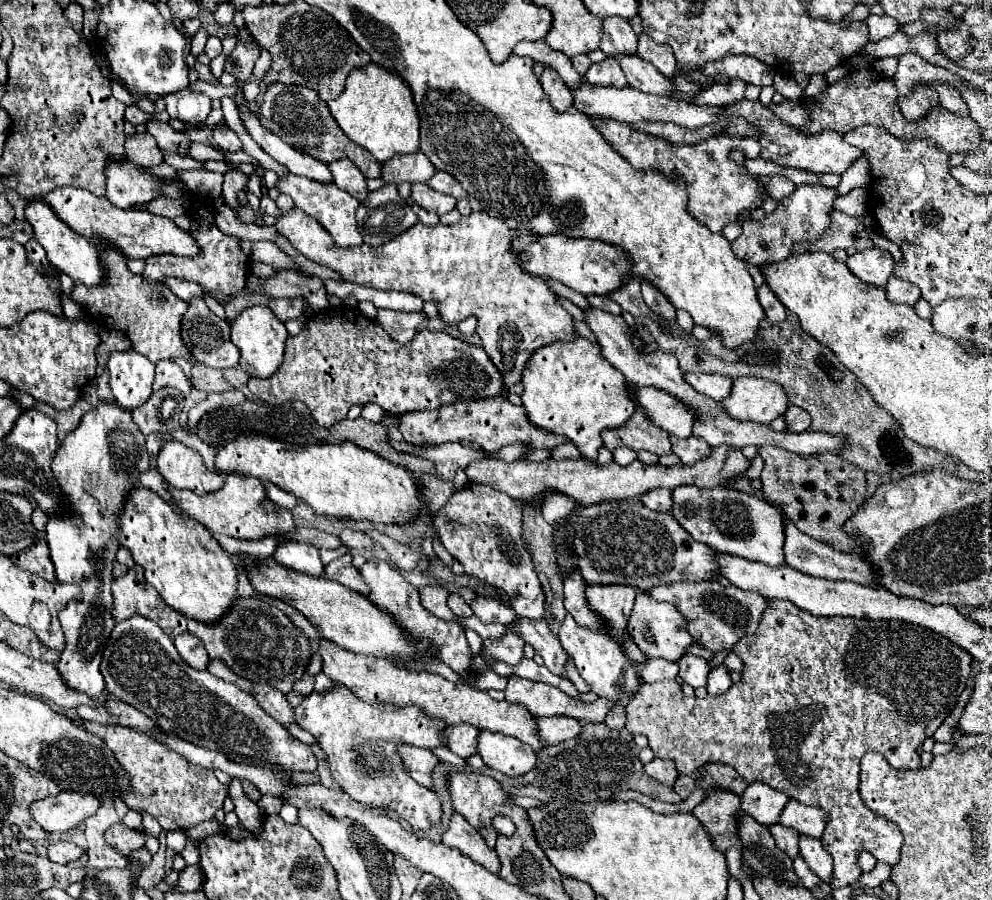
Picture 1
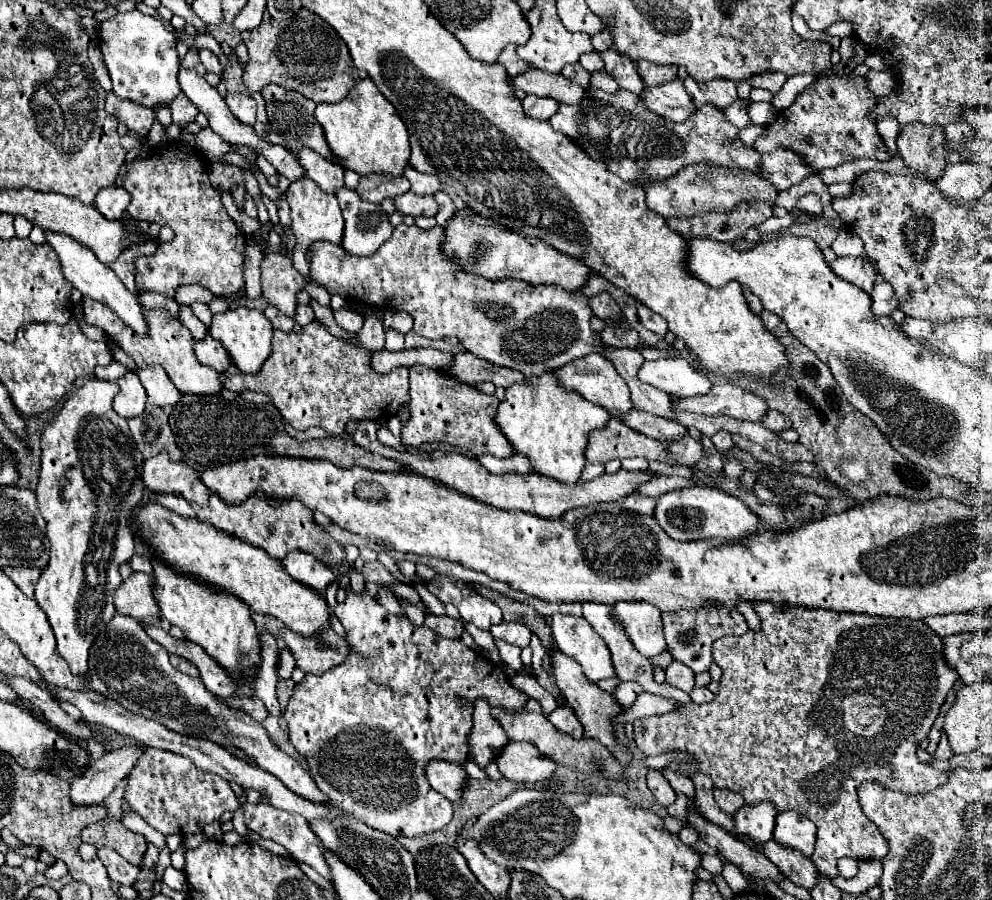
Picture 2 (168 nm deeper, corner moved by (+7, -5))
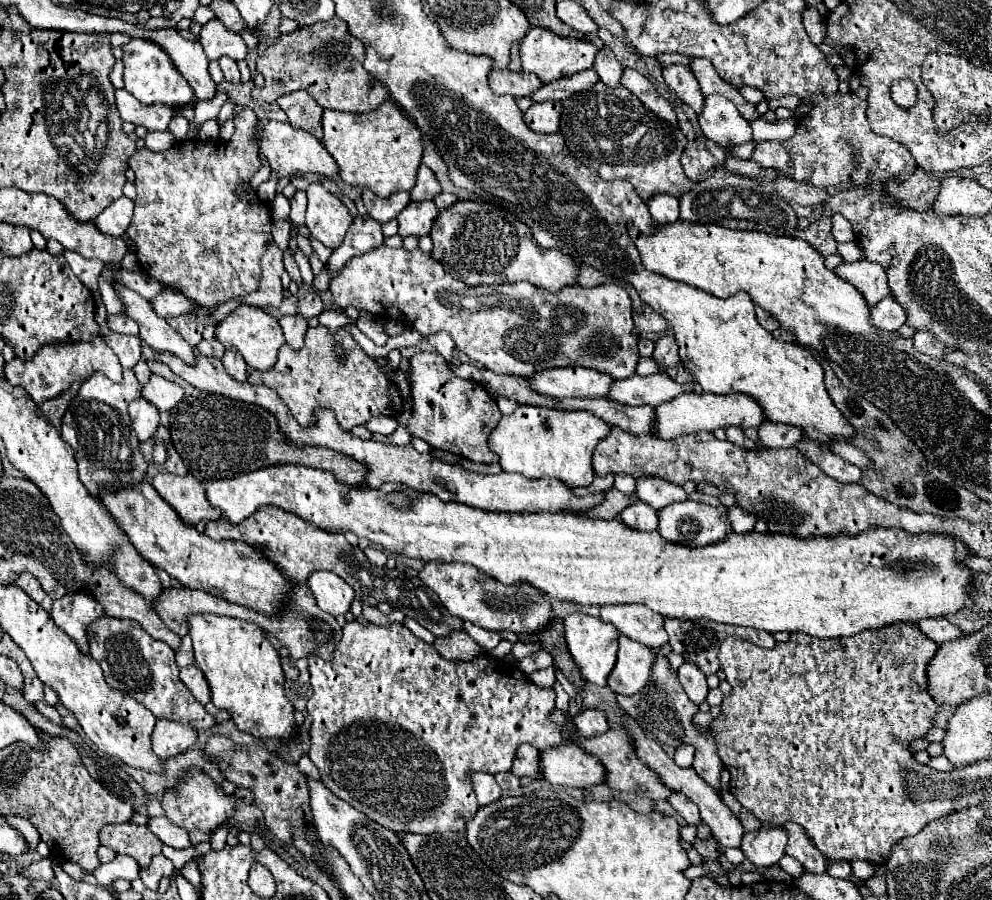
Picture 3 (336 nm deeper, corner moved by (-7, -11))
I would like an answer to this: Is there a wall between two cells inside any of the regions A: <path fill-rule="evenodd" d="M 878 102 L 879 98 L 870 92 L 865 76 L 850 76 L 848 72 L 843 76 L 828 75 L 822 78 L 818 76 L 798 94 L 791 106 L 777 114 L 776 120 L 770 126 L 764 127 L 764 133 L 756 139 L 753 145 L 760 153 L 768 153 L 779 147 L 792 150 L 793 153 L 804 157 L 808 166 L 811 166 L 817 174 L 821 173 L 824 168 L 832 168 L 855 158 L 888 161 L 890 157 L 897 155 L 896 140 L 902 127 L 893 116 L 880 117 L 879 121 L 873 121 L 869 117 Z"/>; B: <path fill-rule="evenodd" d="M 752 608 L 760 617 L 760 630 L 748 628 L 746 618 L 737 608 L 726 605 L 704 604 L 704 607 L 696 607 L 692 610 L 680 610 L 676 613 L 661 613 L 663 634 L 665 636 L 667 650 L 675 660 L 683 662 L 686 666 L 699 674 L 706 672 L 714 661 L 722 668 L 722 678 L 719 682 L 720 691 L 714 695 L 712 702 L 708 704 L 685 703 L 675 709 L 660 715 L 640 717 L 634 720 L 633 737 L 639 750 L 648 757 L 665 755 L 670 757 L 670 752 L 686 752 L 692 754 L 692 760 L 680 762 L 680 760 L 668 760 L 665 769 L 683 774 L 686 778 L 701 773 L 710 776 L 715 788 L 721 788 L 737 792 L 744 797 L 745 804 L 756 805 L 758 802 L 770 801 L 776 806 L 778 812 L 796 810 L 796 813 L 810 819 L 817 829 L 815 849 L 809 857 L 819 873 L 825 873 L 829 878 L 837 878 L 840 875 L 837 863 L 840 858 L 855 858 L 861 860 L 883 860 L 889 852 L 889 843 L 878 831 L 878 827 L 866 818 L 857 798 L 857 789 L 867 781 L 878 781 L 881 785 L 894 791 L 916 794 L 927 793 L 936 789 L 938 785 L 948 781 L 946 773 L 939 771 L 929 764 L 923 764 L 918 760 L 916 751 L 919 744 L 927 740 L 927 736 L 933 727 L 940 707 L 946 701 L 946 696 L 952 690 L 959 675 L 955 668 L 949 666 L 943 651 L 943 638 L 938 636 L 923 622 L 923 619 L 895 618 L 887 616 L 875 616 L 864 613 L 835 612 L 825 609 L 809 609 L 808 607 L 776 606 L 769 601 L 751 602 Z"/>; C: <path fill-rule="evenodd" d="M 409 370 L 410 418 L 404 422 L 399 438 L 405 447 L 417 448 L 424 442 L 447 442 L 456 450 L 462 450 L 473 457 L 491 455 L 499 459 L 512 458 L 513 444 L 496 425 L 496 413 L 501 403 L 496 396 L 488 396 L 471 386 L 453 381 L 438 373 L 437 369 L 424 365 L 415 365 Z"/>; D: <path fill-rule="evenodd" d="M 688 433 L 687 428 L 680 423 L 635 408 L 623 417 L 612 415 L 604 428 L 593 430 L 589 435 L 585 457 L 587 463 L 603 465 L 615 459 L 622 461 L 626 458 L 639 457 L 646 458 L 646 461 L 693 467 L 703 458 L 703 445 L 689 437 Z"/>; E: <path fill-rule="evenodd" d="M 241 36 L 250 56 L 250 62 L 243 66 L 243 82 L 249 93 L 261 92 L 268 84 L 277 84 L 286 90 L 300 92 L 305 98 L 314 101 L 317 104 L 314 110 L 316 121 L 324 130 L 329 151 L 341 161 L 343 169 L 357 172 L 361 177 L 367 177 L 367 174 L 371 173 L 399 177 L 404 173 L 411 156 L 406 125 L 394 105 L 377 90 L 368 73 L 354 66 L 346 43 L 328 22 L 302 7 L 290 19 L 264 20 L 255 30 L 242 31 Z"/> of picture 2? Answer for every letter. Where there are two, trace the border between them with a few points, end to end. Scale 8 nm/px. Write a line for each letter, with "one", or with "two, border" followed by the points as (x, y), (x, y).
A: two, border (876, 121), (876, 130), (886, 145), (890, 156)
B: two, border (748, 628), (742, 635), (723, 635), (719, 637), (711, 645), (713, 660)
C: one
D: two, border (622, 417), (621, 419), (626, 424), (656, 439), (669, 440), (688, 437)
E: two, border (367, 77), (362, 77), (339, 102), (321, 102), (317, 104)

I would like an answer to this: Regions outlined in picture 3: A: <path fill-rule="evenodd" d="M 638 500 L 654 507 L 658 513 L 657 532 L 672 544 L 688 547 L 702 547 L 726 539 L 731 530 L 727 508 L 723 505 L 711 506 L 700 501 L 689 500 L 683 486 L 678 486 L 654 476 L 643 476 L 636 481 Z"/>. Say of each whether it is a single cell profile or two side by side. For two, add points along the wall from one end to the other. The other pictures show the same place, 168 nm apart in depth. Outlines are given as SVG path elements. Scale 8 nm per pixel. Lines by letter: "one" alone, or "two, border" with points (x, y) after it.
A: two, border (687, 499), (672, 502), (657, 511)

